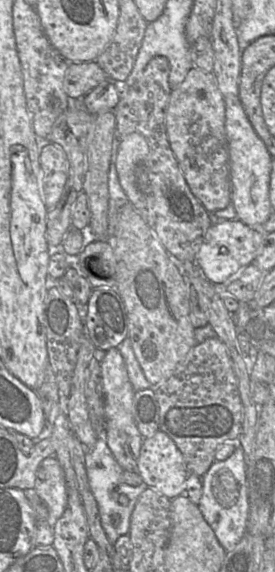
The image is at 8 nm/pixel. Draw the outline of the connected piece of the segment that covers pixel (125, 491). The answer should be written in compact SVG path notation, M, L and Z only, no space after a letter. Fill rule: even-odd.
M105 434L98 435L98 439L92 447L86 447L85 467L89 486L98 506L101 525L109 542L113 545L121 535L128 535L132 511L138 497L147 486L144 483L131 486L122 482L124 469L119 465L109 449ZM112 514L120 516L120 523L117 527L112 526Z

